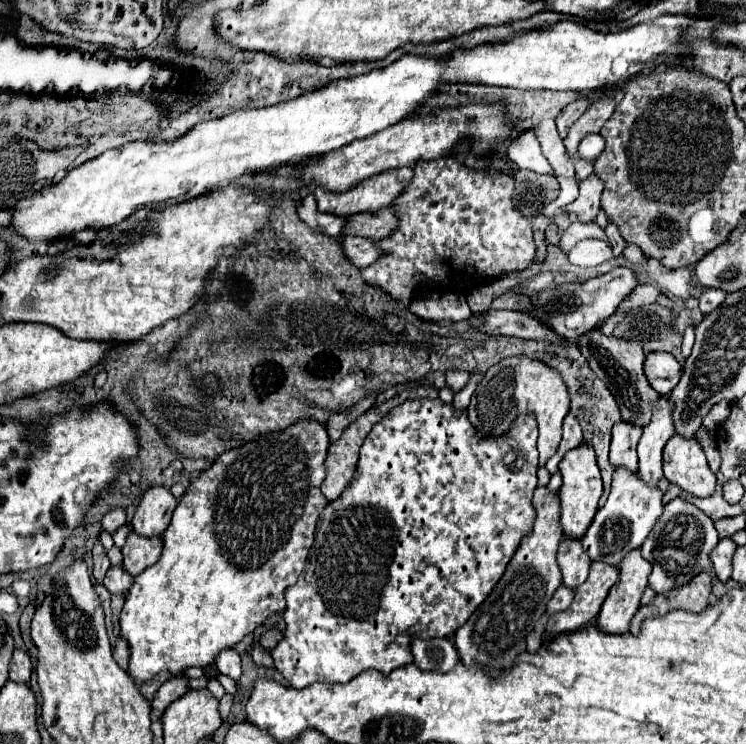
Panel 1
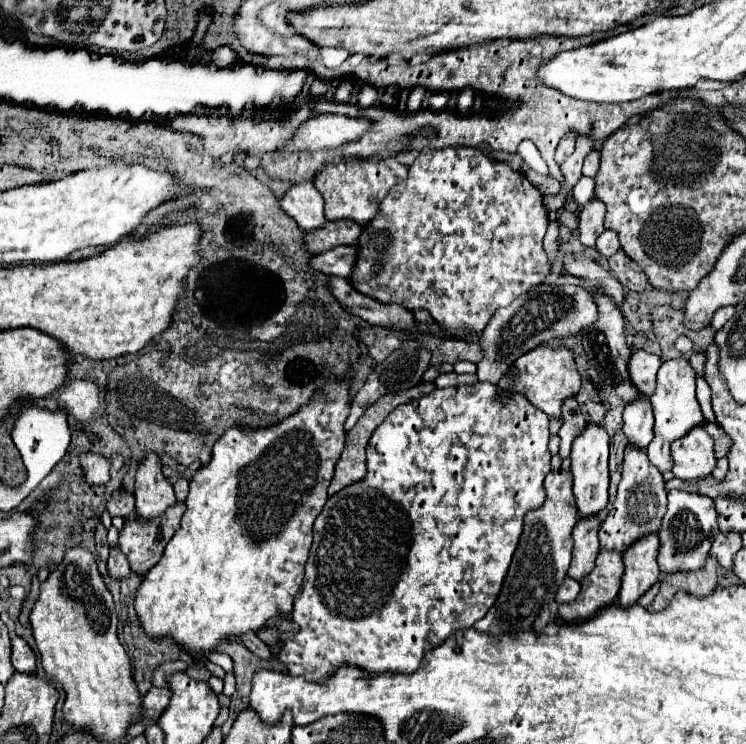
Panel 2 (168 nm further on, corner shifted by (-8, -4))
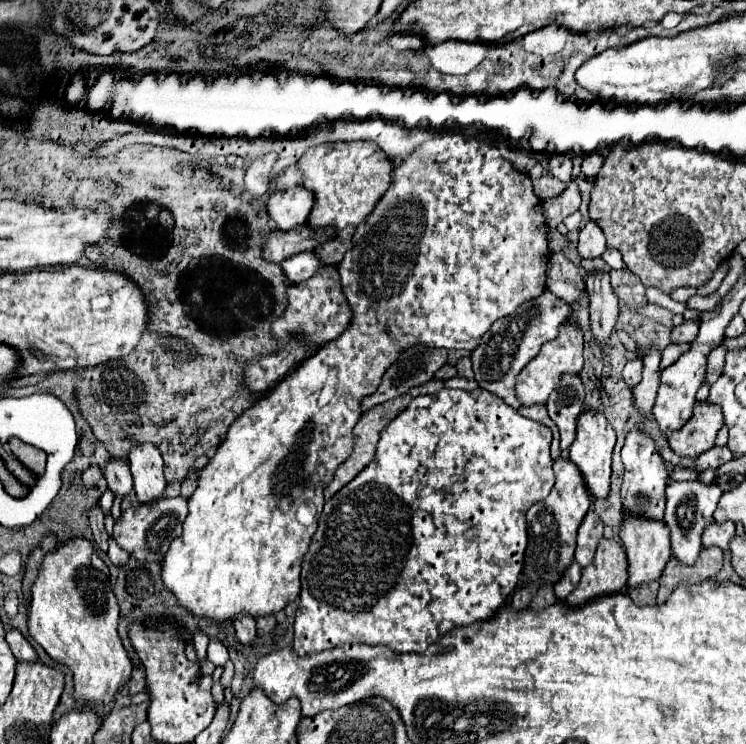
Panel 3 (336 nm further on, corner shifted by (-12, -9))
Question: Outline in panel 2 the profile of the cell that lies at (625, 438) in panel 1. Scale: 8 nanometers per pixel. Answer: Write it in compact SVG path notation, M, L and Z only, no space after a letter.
M642 397L640 401L630 401L624 407L624 435L628 437L630 445L636 445L640 449L646 449L652 441L652 405L648 397Z

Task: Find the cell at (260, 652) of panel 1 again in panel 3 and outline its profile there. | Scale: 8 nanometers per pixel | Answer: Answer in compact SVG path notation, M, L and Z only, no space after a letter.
M248 614L240 616L234 622L234 628L236 628L236 638L238 638L240 644L244 644L244 646L254 644L254 640L256 640L256 622L254 622L254 618L248 618Z

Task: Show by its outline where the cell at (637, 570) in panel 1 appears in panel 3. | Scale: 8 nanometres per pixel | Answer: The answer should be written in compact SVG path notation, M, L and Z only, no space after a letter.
M624 516L624 522L620 526L620 538L628 556L628 588L636 588L640 584L648 584L652 580L658 580L662 576L662 570L666 562L670 560L670 534L664 522L648 522L646 518L632 518Z

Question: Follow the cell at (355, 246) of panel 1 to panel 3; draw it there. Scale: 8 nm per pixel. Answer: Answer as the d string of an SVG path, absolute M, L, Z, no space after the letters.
M304 252L304 254L296 254L294 258L288 258L282 262L286 276L292 282L304 282L308 278L312 278L314 274L318 274L318 270L324 266L324 262L314 254L314 252Z

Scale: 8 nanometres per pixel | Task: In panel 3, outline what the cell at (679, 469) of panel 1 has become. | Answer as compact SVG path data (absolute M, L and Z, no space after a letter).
M696 402L694 416L684 424L684 430L668 434L670 448L682 458L696 458L714 448L716 434L722 428L722 414L708 402Z

